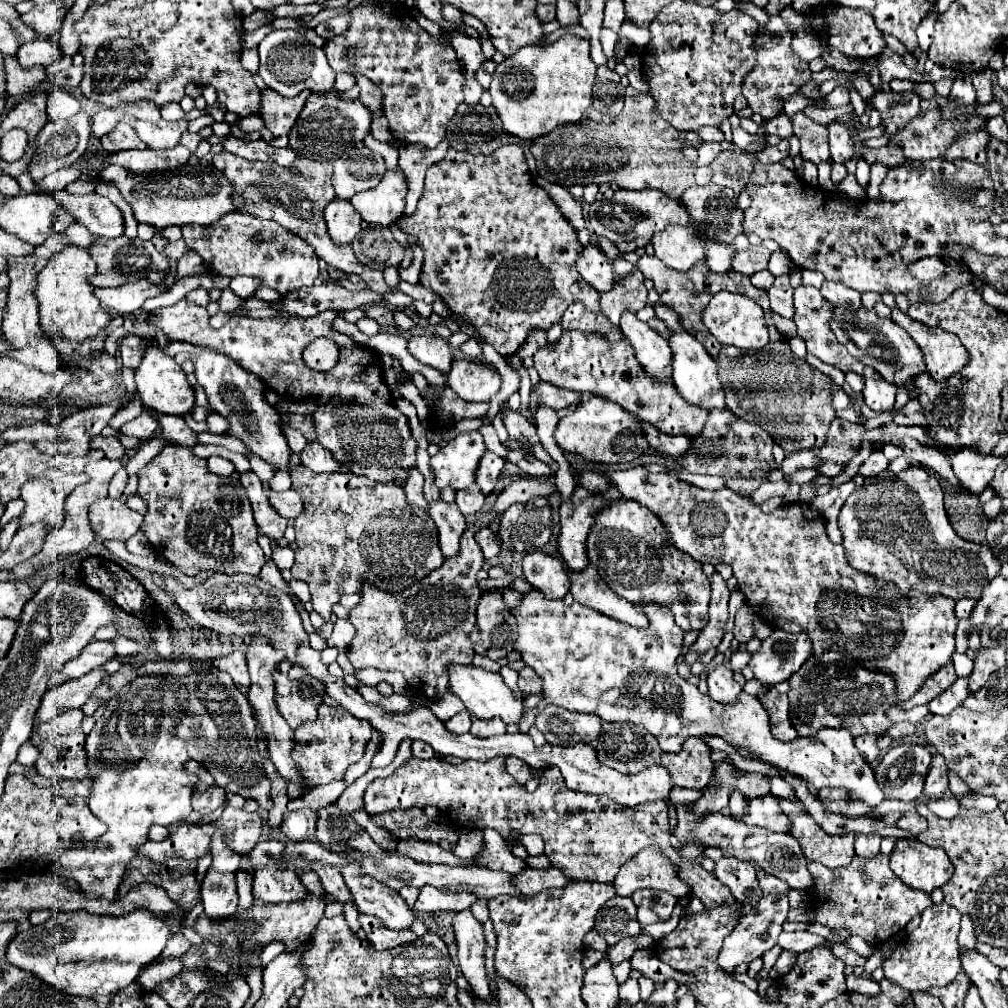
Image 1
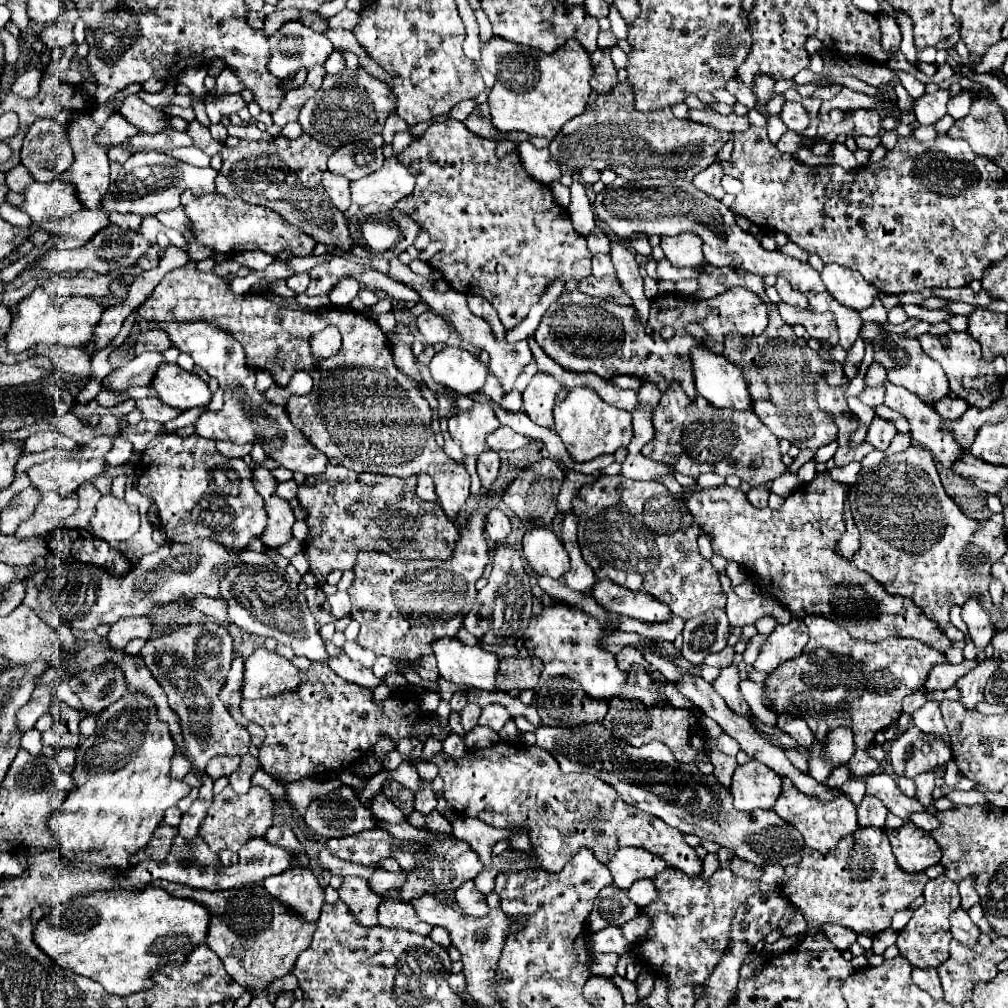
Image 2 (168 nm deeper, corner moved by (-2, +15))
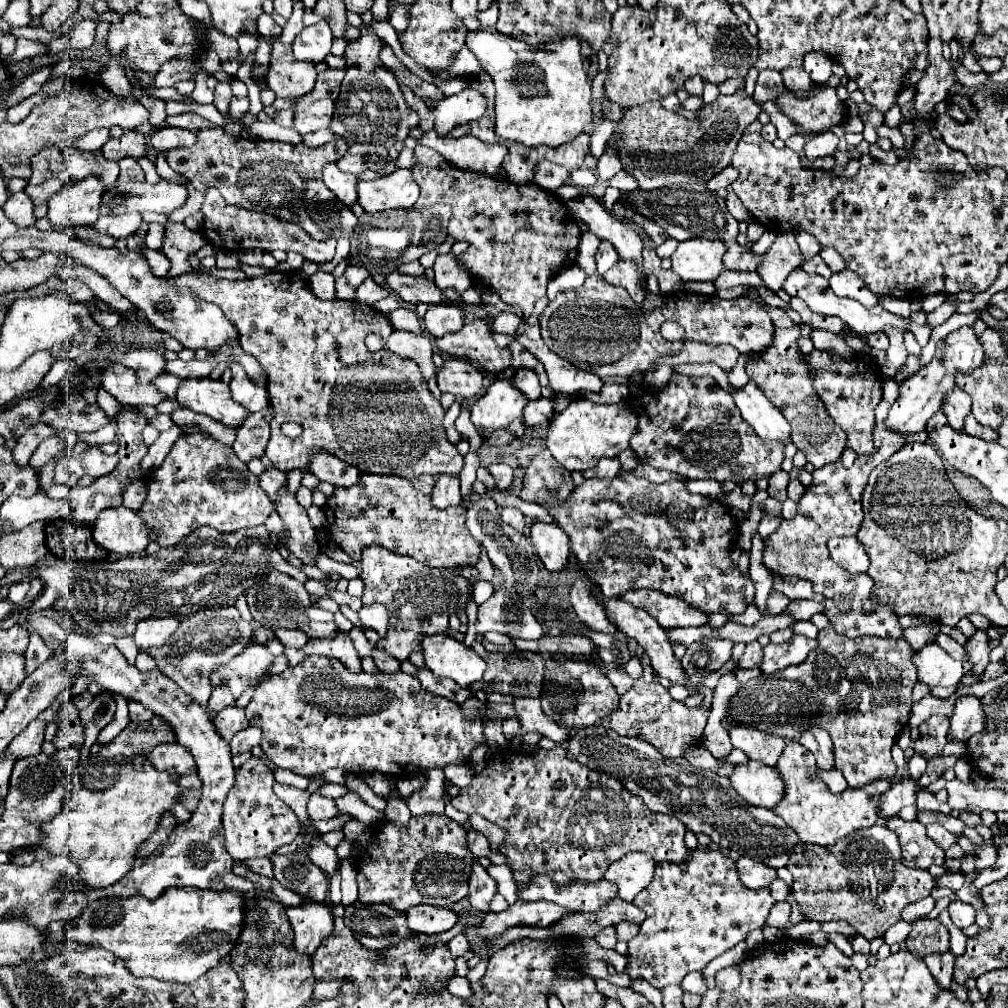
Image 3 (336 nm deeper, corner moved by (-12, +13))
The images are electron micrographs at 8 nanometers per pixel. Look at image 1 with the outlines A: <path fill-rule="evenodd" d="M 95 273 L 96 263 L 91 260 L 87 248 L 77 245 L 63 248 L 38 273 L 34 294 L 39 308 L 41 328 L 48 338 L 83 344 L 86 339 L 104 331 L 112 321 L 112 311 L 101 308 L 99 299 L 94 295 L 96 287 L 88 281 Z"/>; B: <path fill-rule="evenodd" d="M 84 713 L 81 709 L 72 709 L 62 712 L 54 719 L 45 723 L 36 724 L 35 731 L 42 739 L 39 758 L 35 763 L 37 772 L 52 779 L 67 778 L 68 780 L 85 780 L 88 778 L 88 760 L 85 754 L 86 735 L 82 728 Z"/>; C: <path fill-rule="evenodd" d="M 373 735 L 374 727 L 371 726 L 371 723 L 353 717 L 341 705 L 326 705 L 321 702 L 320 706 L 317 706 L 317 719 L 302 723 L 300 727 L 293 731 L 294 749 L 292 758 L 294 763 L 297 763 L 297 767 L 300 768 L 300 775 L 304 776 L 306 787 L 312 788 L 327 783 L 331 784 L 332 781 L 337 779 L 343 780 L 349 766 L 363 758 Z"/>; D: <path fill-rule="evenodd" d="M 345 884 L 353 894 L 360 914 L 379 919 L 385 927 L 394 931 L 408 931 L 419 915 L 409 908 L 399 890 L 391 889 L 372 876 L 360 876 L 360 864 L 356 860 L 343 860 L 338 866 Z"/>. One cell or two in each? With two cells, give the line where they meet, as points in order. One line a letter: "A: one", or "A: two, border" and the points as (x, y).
A: one
B: one
C: one
D: one

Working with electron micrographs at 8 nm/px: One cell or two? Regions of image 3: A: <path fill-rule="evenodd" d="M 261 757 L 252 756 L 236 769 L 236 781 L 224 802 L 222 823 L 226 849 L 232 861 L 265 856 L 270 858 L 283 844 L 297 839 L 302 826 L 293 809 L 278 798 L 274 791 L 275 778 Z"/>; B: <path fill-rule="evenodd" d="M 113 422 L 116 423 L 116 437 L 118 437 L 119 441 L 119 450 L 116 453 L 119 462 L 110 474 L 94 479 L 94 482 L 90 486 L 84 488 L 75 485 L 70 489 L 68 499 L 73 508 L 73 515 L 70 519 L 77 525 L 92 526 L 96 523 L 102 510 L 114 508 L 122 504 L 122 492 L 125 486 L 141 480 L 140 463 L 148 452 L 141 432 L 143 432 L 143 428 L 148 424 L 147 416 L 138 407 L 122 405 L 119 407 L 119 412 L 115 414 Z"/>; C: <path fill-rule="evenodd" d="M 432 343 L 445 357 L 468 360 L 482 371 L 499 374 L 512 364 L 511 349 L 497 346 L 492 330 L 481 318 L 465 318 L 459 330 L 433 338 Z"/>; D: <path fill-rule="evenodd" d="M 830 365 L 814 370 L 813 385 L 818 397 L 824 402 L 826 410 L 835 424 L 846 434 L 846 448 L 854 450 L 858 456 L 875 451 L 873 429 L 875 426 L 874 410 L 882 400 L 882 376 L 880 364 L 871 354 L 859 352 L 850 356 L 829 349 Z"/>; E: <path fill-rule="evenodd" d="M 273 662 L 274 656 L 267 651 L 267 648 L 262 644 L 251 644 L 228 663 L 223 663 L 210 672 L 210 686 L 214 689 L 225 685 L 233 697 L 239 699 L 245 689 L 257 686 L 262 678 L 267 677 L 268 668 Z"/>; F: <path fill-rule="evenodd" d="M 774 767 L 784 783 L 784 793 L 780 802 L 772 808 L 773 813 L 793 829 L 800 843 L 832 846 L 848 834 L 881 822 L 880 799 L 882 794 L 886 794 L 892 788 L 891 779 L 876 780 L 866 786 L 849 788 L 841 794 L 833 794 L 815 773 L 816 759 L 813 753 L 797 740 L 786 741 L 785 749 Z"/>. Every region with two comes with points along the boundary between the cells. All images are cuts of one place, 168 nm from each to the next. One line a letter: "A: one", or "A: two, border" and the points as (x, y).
A: one
B: one
C: one
D: one
E: one
F: one

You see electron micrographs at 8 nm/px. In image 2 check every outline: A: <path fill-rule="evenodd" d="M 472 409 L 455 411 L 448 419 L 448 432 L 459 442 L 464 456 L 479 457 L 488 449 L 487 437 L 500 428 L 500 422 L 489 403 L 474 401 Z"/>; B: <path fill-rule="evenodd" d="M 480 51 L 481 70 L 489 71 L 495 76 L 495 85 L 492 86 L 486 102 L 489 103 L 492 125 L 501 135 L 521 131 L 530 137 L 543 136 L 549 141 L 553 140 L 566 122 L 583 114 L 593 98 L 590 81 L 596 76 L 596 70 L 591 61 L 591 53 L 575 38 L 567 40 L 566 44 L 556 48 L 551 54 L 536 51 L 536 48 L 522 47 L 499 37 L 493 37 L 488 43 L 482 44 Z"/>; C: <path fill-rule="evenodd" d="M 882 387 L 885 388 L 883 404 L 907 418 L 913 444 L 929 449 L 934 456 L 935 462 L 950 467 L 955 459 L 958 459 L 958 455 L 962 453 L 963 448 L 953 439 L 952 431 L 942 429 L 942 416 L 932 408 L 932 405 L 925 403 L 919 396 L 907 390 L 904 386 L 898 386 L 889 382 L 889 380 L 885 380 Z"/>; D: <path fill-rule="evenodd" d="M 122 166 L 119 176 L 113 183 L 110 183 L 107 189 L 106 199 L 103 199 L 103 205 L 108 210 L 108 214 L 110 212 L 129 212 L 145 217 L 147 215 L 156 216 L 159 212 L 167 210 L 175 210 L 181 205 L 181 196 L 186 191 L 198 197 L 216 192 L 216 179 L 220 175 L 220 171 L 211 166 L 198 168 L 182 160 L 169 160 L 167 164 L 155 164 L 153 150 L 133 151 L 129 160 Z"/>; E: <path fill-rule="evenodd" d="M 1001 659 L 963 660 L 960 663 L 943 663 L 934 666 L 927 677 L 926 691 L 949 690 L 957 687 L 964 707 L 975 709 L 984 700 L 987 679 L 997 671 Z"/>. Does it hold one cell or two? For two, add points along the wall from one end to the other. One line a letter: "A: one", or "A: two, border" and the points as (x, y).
A: one
B: one
C: one
D: one
E: two, border (978, 661), (966, 673), (956, 685)

